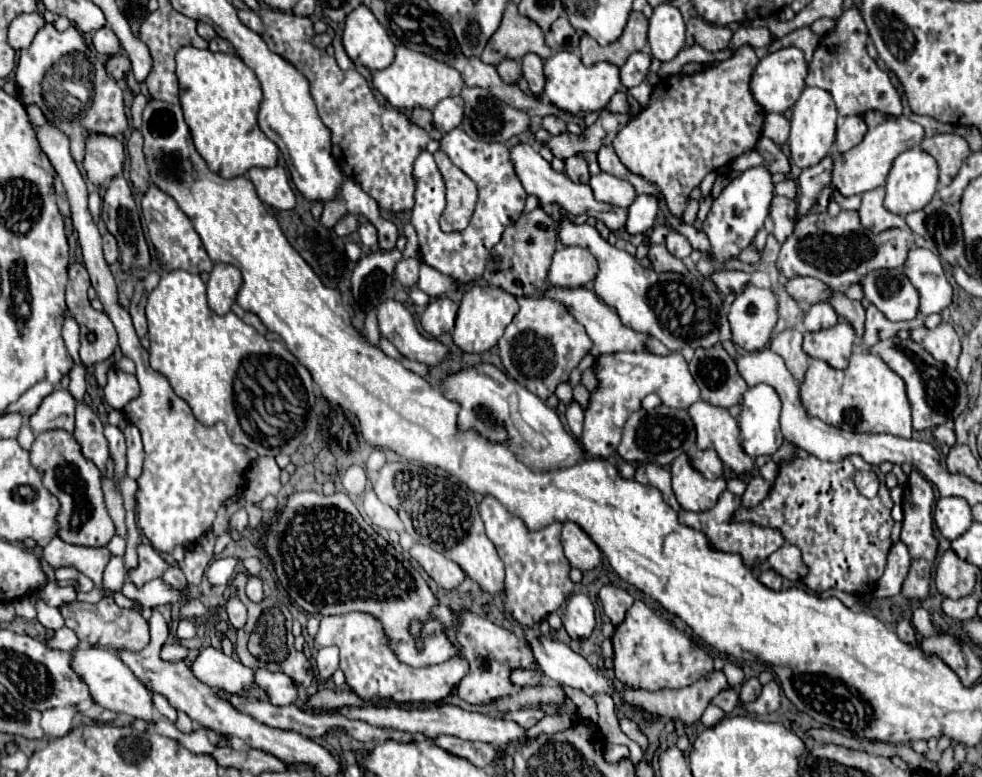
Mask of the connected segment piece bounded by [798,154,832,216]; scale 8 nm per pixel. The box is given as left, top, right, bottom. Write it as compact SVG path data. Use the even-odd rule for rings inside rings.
M828 154L816 166L802 170L800 174L800 192L798 192L798 214L806 216L816 204L822 188L832 188L832 156Z

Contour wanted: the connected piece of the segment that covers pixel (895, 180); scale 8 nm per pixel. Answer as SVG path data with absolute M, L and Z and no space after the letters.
M910 148L910 150L902 152L892 164L892 170L890 170L888 182L886 182L884 206L898 216L906 216L910 212L922 210L932 200L932 196L936 192L936 184L938 184L938 164L936 164L936 160L920 148Z

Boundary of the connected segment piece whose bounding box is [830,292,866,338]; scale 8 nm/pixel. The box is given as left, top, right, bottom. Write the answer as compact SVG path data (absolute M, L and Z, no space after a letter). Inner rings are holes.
M834 292L834 294L832 294L830 304L832 304L832 308L836 310L836 314L844 316L844 318L854 326L856 336L862 338L862 334L864 334L864 318L866 318L862 304L860 304L860 302L854 302L854 300L848 300L848 298L846 298L844 294L840 294L840 292Z

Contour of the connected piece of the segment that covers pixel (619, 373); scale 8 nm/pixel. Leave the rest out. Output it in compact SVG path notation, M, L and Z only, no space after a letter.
M648 352L602 354L600 358L596 358L594 372L598 388L590 392L590 402L584 410L584 432L580 442L584 450L596 458L608 458L616 452L622 438L622 426L628 416L640 408L644 396L658 394L662 404L670 408L688 408L690 404L700 400L700 388L696 386L680 352L674 352L670 356L656 356Z

